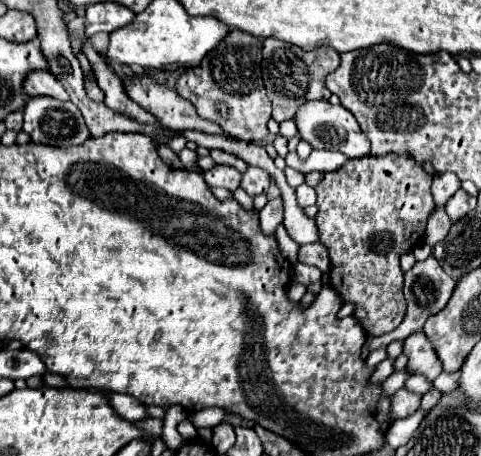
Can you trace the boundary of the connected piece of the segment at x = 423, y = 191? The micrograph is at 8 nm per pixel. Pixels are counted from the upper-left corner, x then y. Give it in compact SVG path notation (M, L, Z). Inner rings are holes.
M387 154L383 158L363 156L349 160L343 168L327 172L317 192L317 216L315 224L319 228L319 242L329 250L331 272L329 284L343 298L343 302L353 304L353 316L359 320L361 328L369 336L381 336L395 330L405 316L405 298L403 298L403 272L399 268L399 258L411 248L425 242L427 218L435 208L431 196L431 176L411 158L397 154Z

